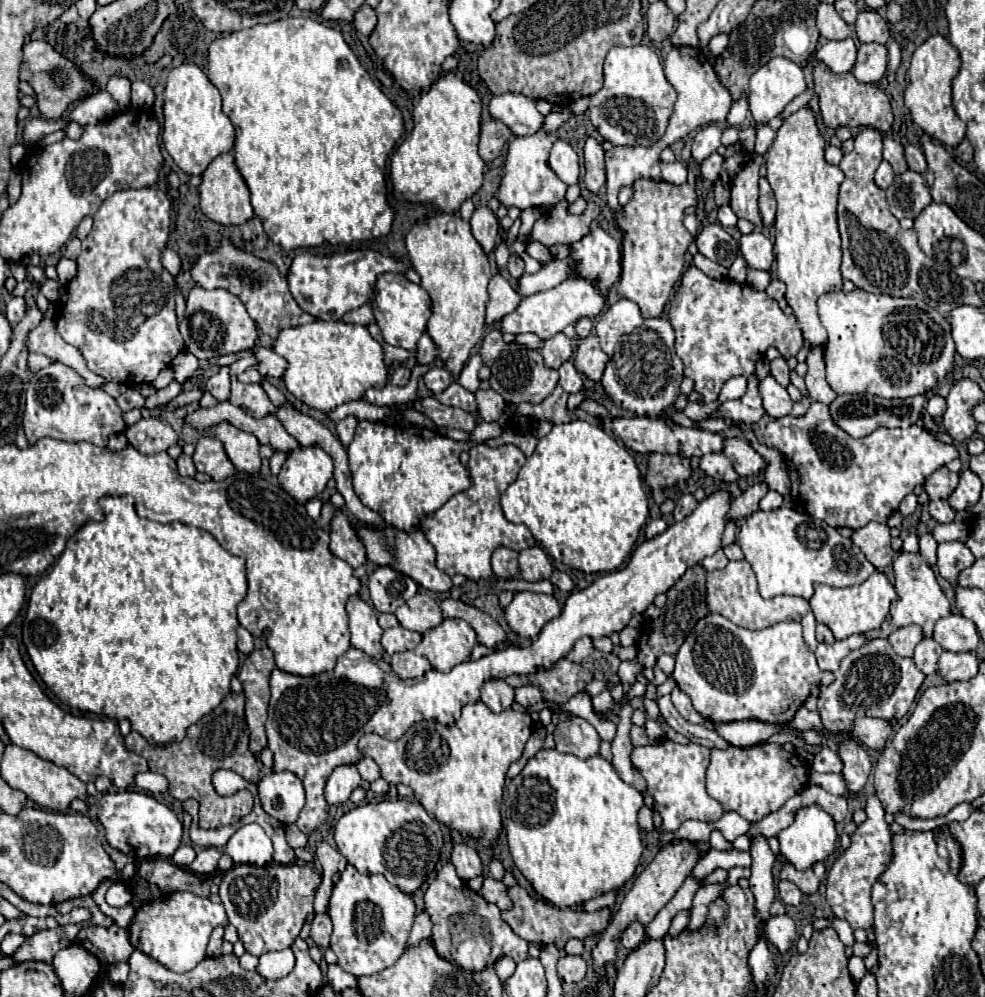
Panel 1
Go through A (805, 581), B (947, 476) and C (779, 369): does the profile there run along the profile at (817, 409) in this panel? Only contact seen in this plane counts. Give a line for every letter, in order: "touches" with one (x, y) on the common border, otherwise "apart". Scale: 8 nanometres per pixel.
A: touches (820, 519)
B: touches (932, 472)
C: apart

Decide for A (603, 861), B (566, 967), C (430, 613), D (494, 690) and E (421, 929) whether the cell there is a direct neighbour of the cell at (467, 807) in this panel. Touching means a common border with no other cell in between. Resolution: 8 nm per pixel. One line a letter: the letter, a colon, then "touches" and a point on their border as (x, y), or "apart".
A: touches (502, 806)
B: apart
C: apart
D: touches (491, 710)
E: apart

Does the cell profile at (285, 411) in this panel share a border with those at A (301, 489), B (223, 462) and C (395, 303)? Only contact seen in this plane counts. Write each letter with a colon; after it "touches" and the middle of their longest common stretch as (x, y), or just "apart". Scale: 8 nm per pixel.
A: touches (324, 452)
B: apart
C: apart

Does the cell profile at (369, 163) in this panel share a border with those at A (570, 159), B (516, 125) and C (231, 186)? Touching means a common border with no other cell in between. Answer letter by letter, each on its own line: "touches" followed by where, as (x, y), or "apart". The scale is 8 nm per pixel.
A: apart
B: apart
C: touches (244, 182)

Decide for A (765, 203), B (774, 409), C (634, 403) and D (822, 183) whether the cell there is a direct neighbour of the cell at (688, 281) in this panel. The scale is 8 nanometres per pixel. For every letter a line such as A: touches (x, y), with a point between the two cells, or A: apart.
A: apart
B: touches (761, 399)
C: touches (673, 344)
D: touches (800, 332)

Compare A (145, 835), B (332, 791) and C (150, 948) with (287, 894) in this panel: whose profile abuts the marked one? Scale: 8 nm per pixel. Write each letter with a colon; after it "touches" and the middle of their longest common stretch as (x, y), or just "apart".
A: apart
B: apart
C: touches (225, 911)

